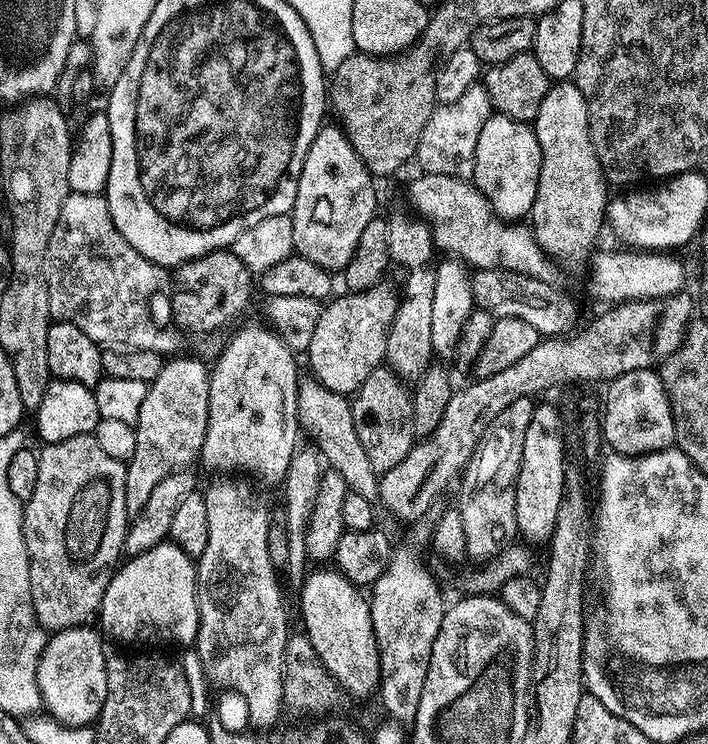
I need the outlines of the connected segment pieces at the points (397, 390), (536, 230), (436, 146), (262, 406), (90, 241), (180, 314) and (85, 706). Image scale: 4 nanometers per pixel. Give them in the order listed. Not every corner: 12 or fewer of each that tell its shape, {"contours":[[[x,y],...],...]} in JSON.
{"contours":[[[375,368],[351,397],[354,430],[378,474],[417,439],[409,385]],[[556,82],[534,127],[542,170],[530,227],[544,252],[582,255],[610,185],[586,98]],[[477,82],[437,104],[418,138],[427,174],[471,180],[478,134],[494,115]],[[248,324],[210,368],[199,463],[283,481],[297,357]],[[69,191],[46,250],[53,321],[109,352],[168,352],[169,269]],[[231,250],[174,272],[175,323],[216,332],[243,314],[254,273]],[[92,626],[53,632],[38,664],[47,715],[100,719],[108,656]]]}

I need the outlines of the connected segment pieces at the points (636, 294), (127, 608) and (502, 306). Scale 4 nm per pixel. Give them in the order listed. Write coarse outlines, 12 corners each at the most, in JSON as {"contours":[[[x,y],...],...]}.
{"contours":[[[664,250],[600,252],[588,288],[601,305],[685,291]],[[165,542],[121,563],[98,624],[120,644],[195,645],[196,564]],[[481,268],[475,307],[544,338],[577,327],[576,304],[517,272]]]}

